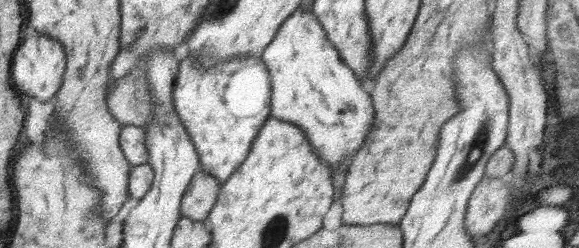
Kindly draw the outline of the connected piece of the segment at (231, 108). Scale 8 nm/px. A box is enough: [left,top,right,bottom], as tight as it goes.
[172,57,271,187]

